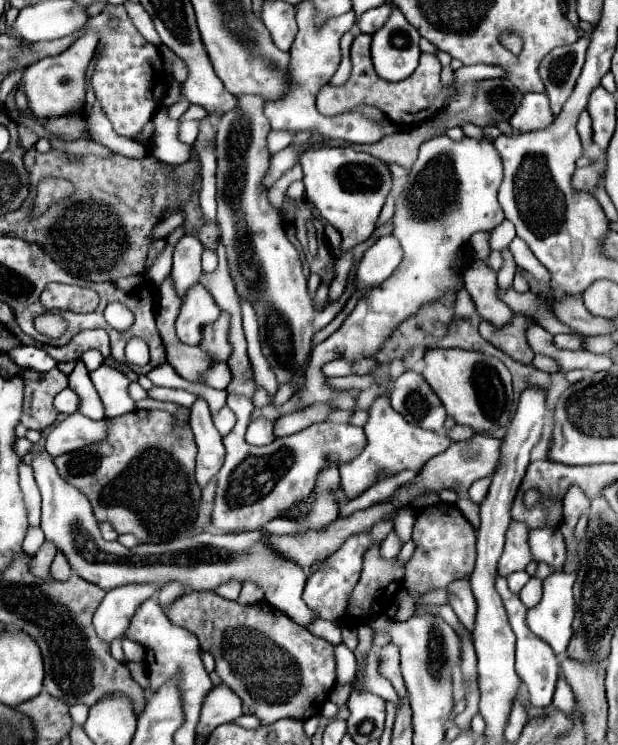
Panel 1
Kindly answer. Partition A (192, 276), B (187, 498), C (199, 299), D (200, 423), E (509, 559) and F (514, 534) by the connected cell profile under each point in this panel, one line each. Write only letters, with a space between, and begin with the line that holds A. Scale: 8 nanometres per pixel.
A
B
C
D
E F

